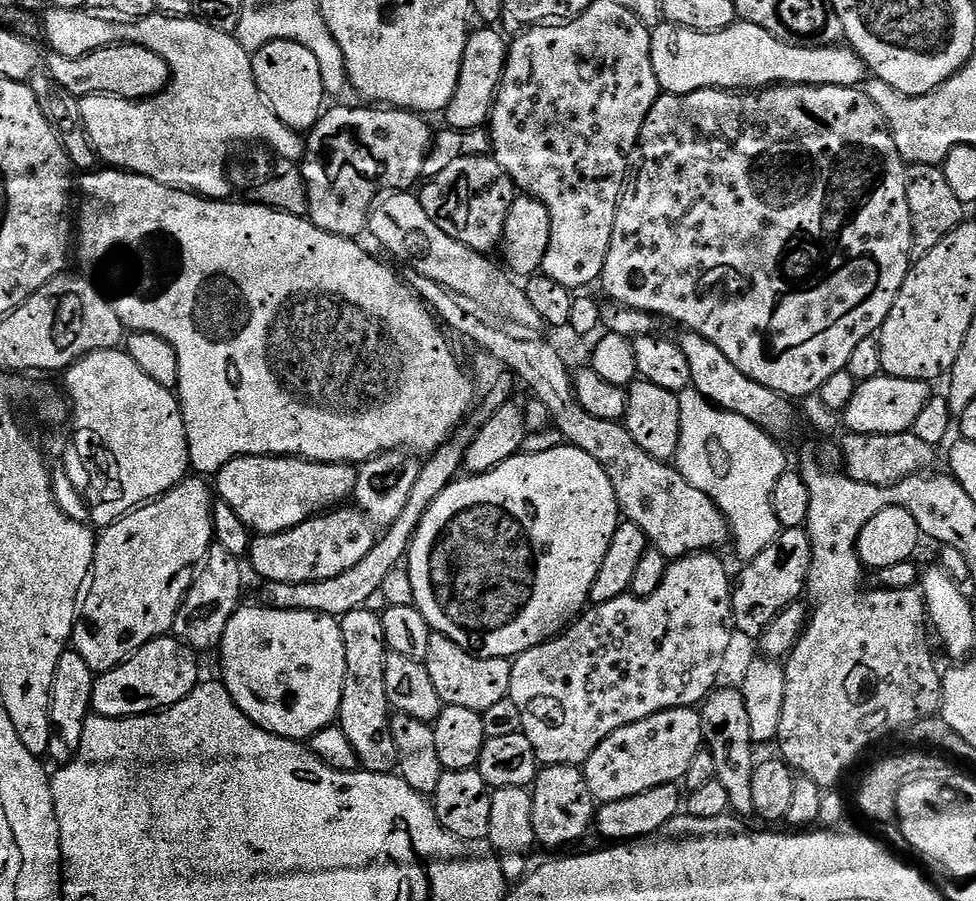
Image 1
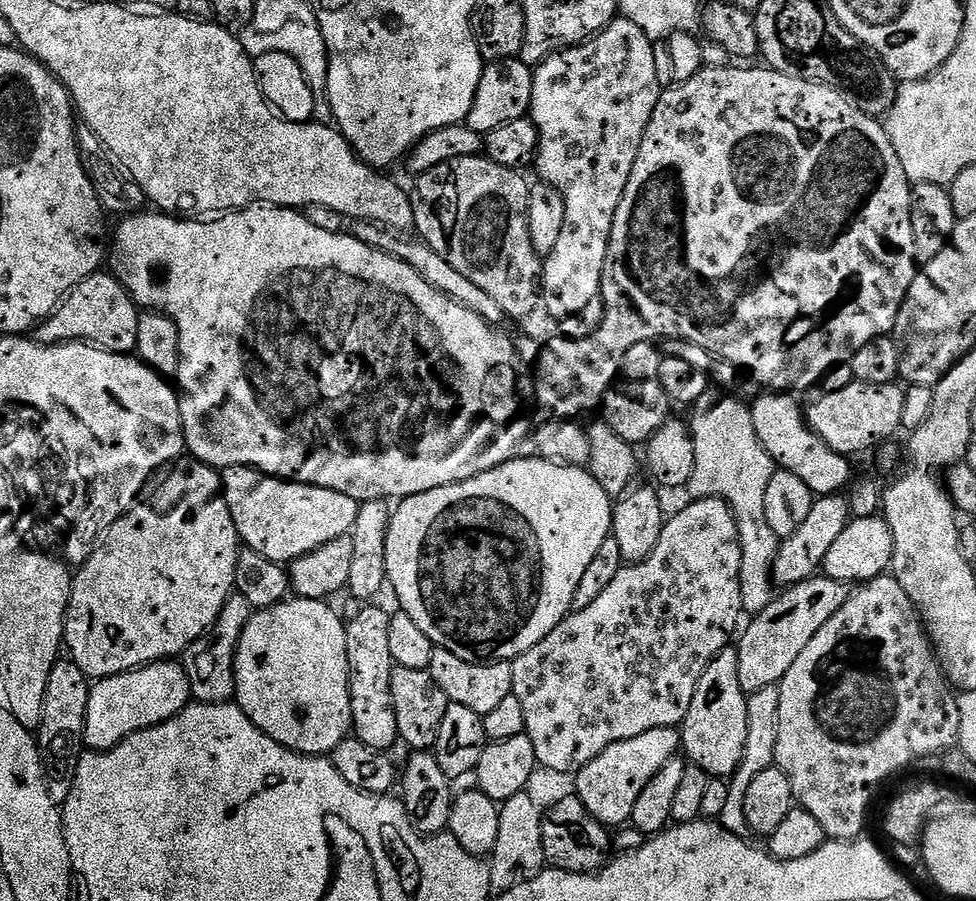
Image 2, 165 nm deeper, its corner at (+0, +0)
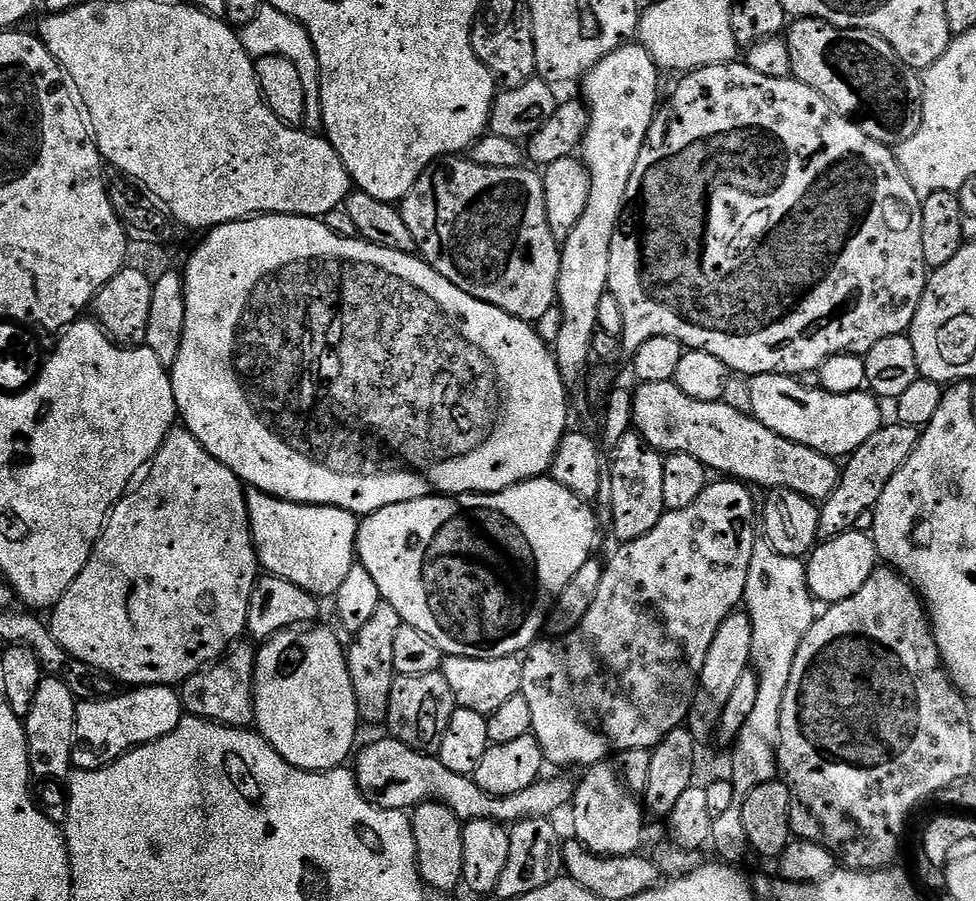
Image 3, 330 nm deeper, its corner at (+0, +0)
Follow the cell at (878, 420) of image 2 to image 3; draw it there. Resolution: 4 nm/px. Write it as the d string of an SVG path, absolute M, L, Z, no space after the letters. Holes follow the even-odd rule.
M758 374L748 380L750 402L752 403L751 415L756 417L766 430L774 430L774 434L782 434L782 438L790 438L790 442L798 442L802 446L810 446L810 450L818 450L822 454L833 458L847 458L882 427L880 420L881 401L873 396L871 391L861 390L850 394L830 394L819 386L807 388L799 384L799 379L791 376L777 376L776 374Z

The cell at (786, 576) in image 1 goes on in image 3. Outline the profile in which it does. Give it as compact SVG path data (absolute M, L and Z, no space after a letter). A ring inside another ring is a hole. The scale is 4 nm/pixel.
M885 423L877 432L870 434L870 438L866 438L866 442L862 442L862 446L847 457L838 486L819 505L821 537L831 538L853 531L857 519L875 509L878 498L882 498L882 490L886 490L886 482L890 482L906 458L910 458L920 432L908 424L891 423Z

